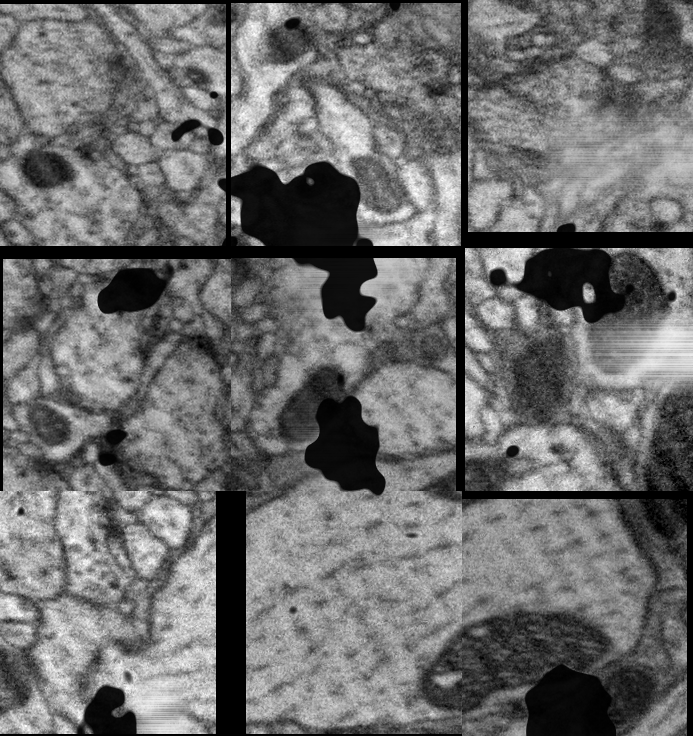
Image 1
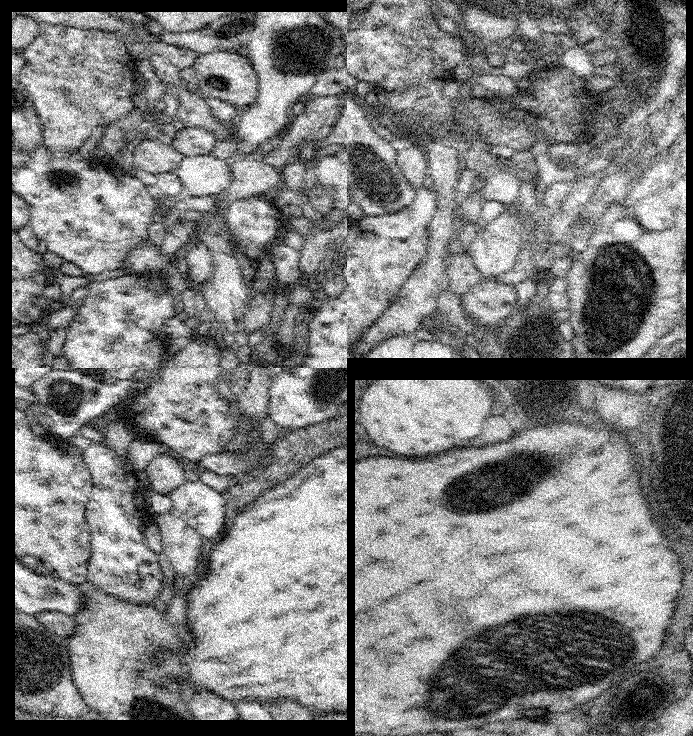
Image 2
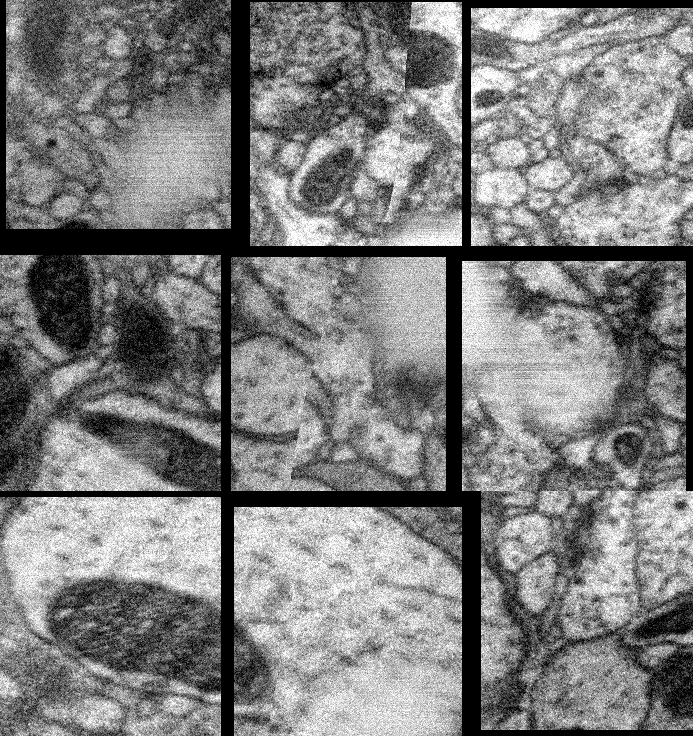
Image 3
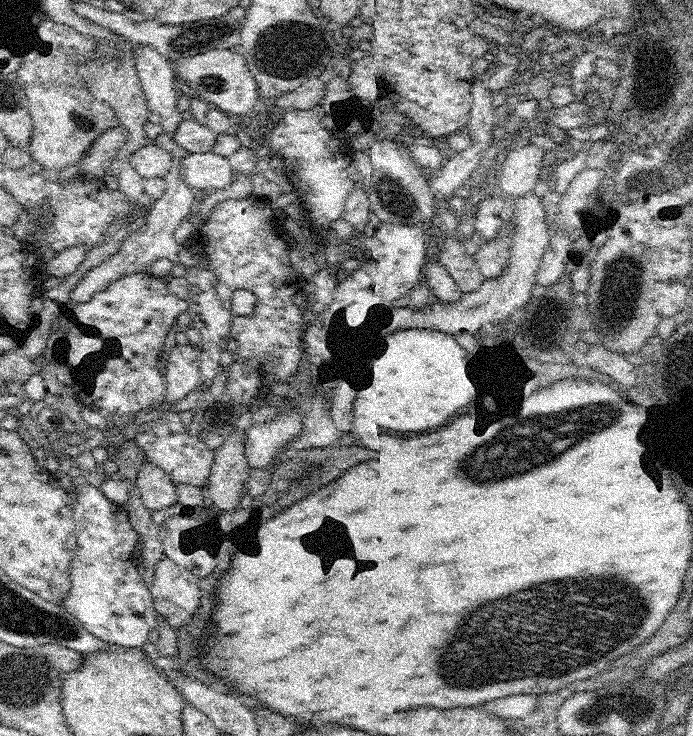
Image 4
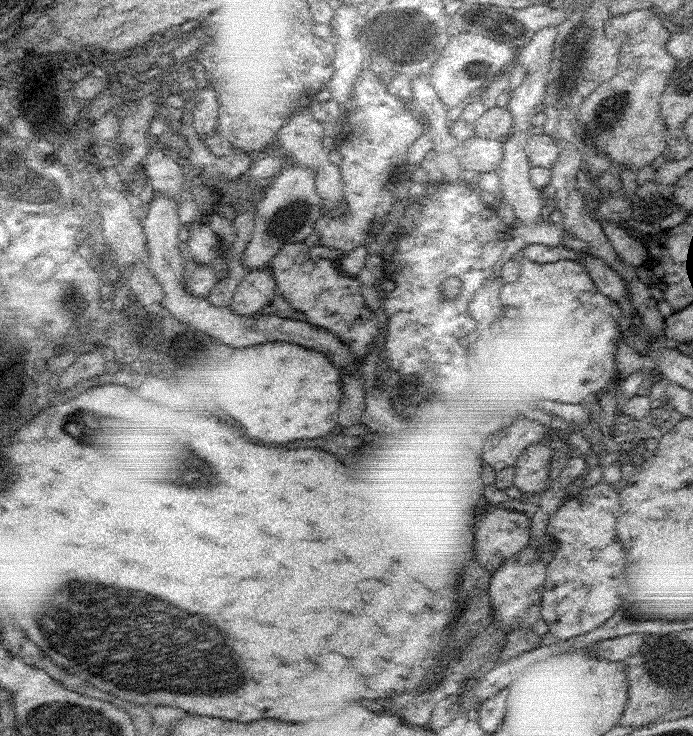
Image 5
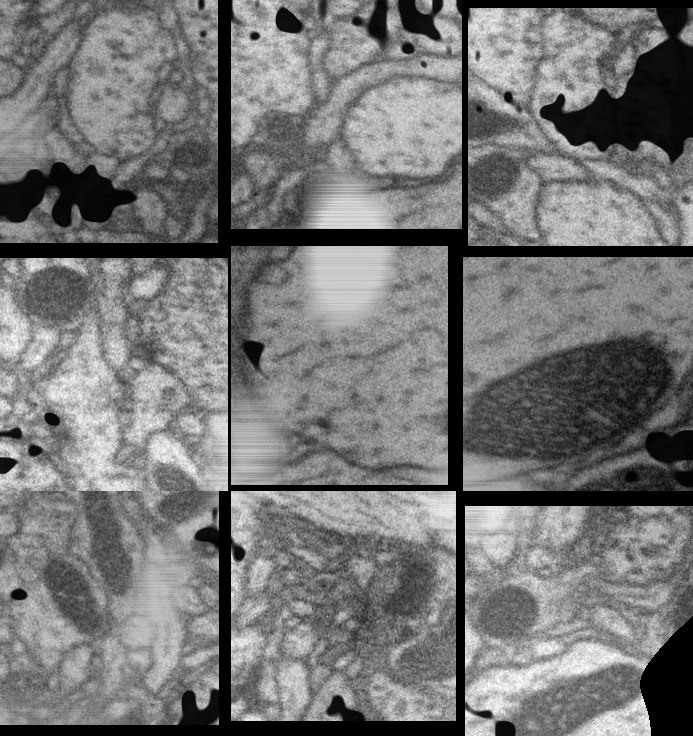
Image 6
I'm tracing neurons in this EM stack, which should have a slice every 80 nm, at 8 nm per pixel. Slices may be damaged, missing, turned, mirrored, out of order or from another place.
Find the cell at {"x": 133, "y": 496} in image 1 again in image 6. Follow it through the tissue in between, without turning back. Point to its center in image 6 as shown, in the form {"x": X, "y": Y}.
{"x": 151, "y": 209}

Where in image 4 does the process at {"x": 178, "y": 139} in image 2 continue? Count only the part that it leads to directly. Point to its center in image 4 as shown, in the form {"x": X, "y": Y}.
{"x": 192, "y": 136}

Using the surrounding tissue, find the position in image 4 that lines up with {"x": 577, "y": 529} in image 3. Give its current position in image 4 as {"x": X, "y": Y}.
{"x": 131, "y": 529}

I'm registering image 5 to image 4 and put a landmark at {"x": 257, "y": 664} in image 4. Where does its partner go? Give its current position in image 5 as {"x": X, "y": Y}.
{"x": 435, "y": 651}

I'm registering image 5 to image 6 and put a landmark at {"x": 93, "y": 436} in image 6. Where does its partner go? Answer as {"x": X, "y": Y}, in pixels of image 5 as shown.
{"x": 364, "y": 178}

